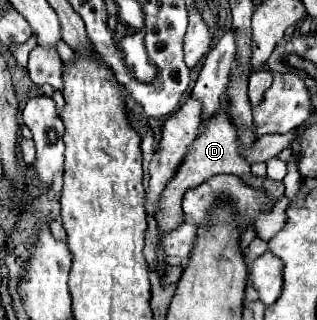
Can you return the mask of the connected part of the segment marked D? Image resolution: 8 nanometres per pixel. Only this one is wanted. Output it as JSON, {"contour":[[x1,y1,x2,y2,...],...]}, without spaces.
{"contour":[[223,97,221,101,221,107,215,115,211,117,203,117,203,123,201,123,201,129,197,133,197,139,189,145,189,151,183,159,183,163,179,165,177,173,173,175,173,179,167,183,165,191,161,193,161,199,159,199,159,209,155,211,155,219,157,219,157,225,159,225,159,243,157,243,157,267,155,267,155,275,159,277,159,281,165,277,165,269,167,269,167,255,161,247,161,239,165,233,177,229,185,219,183,211,181,211,181,199,185,197,185,191,201,185,201,181,205,179,211,179,213,175,219,175,219,173,233,173,233,175,249,175,251,173,251,165,239,157,237,153,237,129,235,125,231,123,229,119,229,113,227,113,227,107,229,107,229,101,227,97]]}

